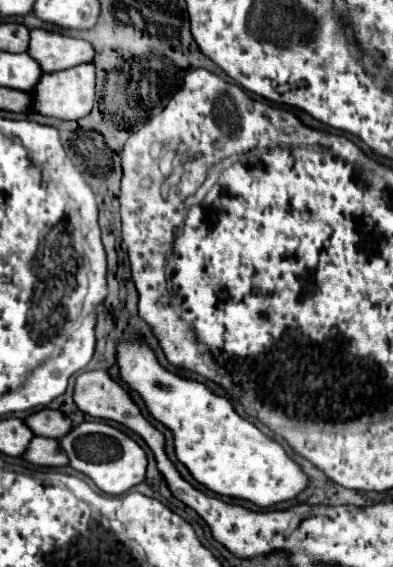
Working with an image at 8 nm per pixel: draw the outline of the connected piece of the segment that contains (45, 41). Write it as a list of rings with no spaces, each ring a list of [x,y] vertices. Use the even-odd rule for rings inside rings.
[[[43,29],[31,31],[27,53],[39,63],[43,73],[55,73],[93,61],[93,47],[89,47],[89,43]]]

